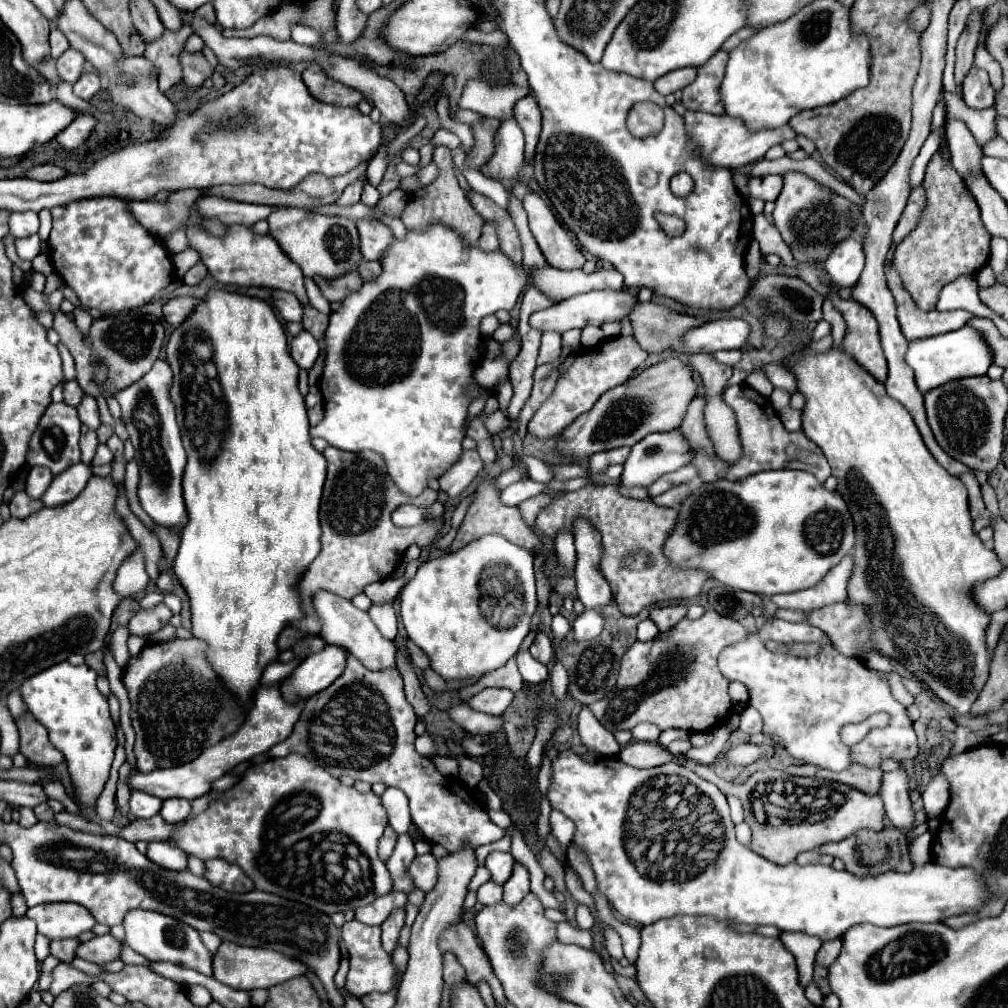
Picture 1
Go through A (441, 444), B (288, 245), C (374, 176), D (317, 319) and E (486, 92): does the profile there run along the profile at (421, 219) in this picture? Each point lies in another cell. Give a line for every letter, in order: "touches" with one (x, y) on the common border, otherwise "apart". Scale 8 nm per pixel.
A: touches (450, 226)
B: apart
C: apart
D: apart
E: apart

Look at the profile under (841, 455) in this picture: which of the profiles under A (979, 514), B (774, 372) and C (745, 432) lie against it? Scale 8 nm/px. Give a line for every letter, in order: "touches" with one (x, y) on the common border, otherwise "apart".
A: touches (968, 504)
B: touches (794, 376)
C: touches (819, 447)

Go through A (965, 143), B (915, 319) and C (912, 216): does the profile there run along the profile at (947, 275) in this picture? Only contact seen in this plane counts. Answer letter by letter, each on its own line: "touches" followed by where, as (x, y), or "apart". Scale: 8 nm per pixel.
A: touches (956, 170)
B: touches (907, 290)
C: touches (919, 217)

